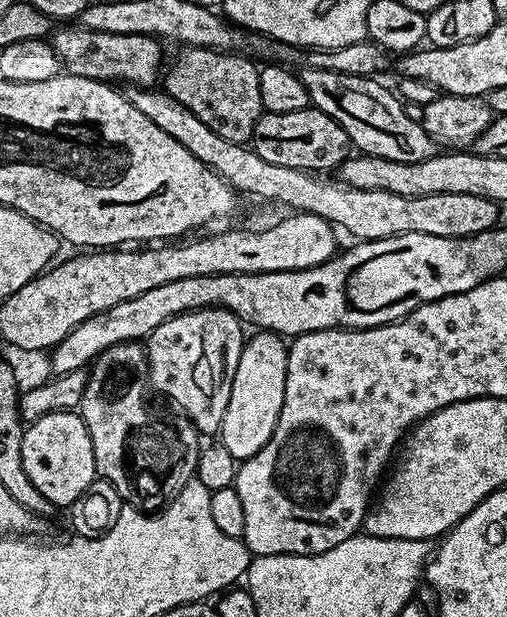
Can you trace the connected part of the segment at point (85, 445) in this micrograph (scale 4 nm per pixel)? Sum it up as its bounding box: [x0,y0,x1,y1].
[22,410,95,509]

